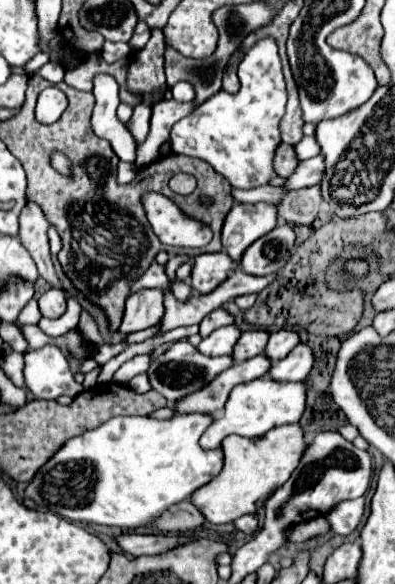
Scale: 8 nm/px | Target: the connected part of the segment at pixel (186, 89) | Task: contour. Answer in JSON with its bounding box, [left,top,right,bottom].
[171,81,195,101]

